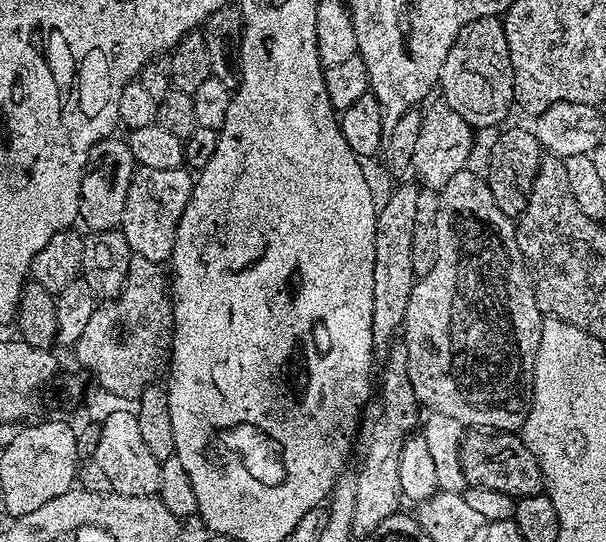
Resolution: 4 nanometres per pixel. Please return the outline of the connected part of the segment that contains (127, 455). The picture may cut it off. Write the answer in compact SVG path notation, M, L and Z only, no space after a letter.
M120 410L100 425L99 446L93 460L107 474L109 488L119 495L156 497L161 490L161 461L143 443L136 415L132 411Z

